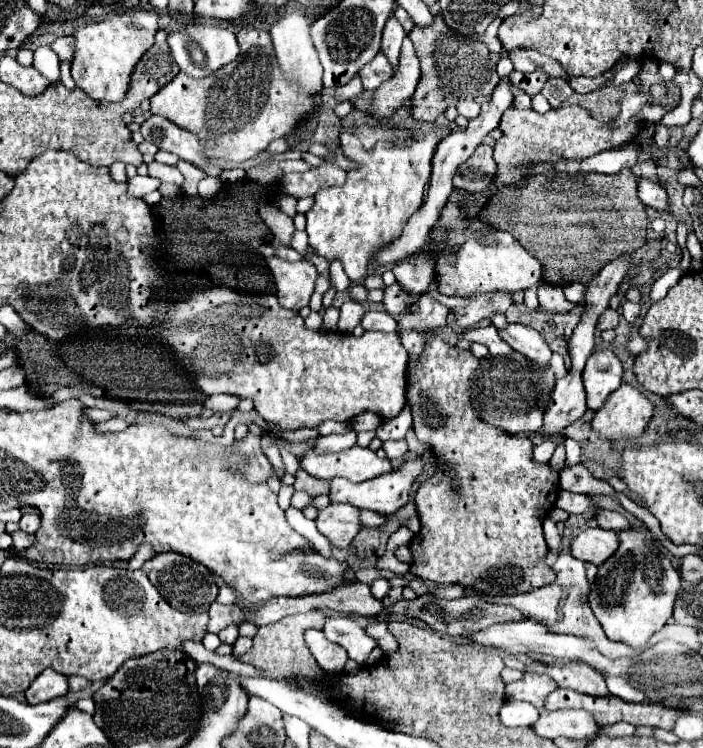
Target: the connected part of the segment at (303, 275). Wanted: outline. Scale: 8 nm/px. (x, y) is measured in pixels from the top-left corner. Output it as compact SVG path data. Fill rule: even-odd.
M275 255L265 257L265 263L275 277L279 303L293 311L299 311L301 307L305 307L309 303L309 297L315 289L315 281L319 277L317 267L307 259L289 263Z

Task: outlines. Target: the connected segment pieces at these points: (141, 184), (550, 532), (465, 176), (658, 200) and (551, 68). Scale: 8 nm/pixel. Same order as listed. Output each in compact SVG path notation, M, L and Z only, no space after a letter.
M135 175L133 179L127 181L127 195L129 197L143 197L151 191L155 191L159 187L159 179L153 179L153 177L141 177L141 175Z
M547 516L542 523L543 531L545 531L545 541L547 541L547 547L549 547L549 551L551 553L561 553L561 551L565 551L563 547L561 547L561 535L559 535L559 531L557 529L556 523Z
M481 143L475 149L475 153L463 165L459 165L453 177L453 187L469 191L469 193L483 191L493 179L495 171L497 167L493 161L493 147L487 143Z
M641 177L639 179L639 183L637 183L637 195L639 195L639 199L647 205L647 207L651 207L651 209L655 209L655 211L663 211L663 209L667 209L667 193L665 193L665 189L661 187L661 185L657 185L655 181L651 181L651 179L647 179L647 177Z
M515 47L515 49L509 51L509 59L513 61L517 71L527 73L527 71L535 71L535 69L545 69L553 77L567 77L563 67L555 59L551 59L547 55L541 55L539 51L531 51L531 49L525 49L525 47Z

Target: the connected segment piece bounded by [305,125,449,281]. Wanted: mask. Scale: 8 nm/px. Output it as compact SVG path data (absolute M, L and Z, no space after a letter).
M435 125L427 135L403 143L379 141L369 151L363 149L357 135L341 133L343 155L355 163L355 167L347 171L345 185L323 187L315 193L315 203L305 213L313 251L327 259L341 259L351 281L365 277L373 251L397 239L409 217L421 207L425 185L431 177L431 159L447 133L447 125Z

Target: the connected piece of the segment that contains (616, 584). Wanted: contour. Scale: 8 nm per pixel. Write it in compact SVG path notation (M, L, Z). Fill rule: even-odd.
M631 529L621 531L619 539L619 549L597 571L589 591L589 605L611 641L625 643L633 649L645 649L649 637L657 633L669 617L673 617L673 605L677 591L681 589L681 577L671 559L657 549L649 535Z

